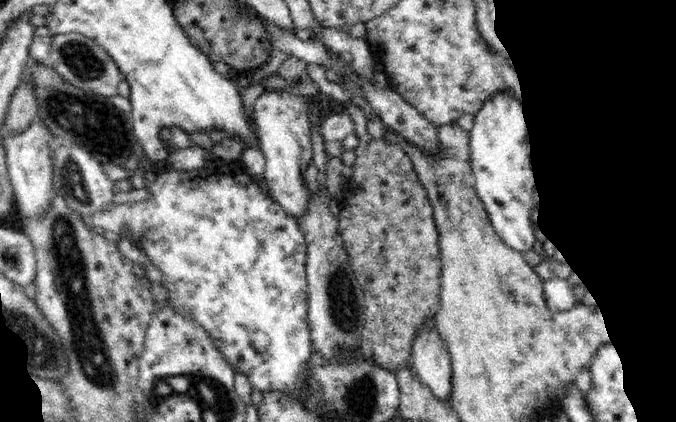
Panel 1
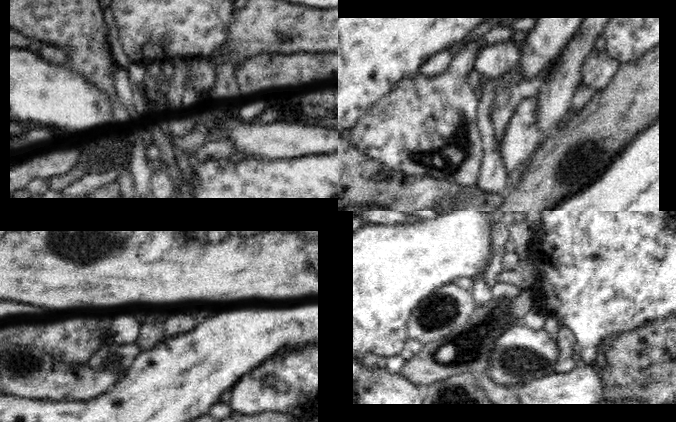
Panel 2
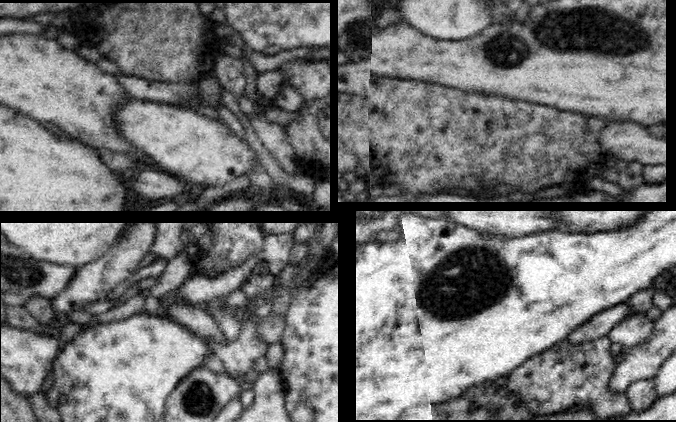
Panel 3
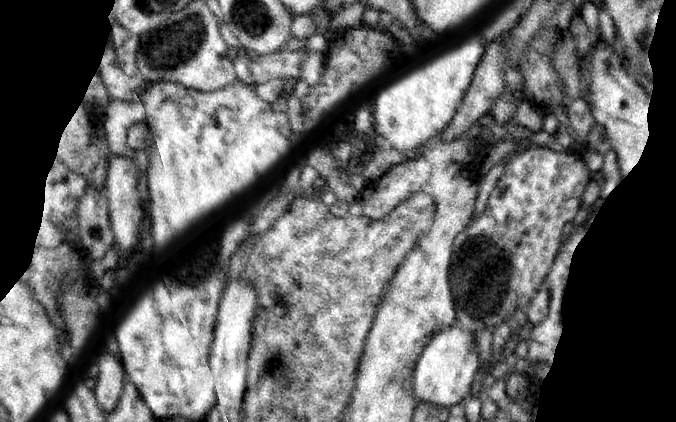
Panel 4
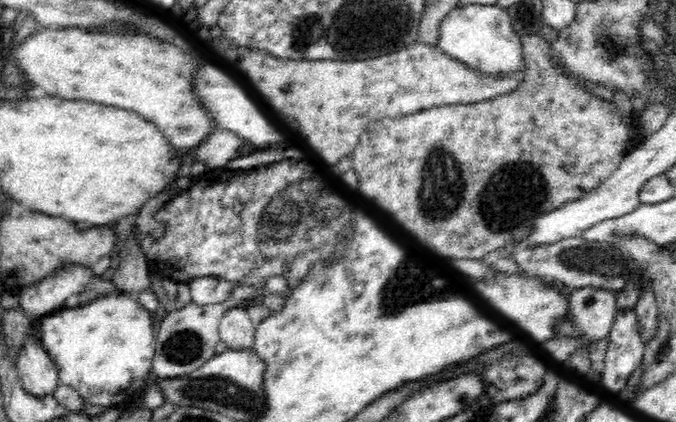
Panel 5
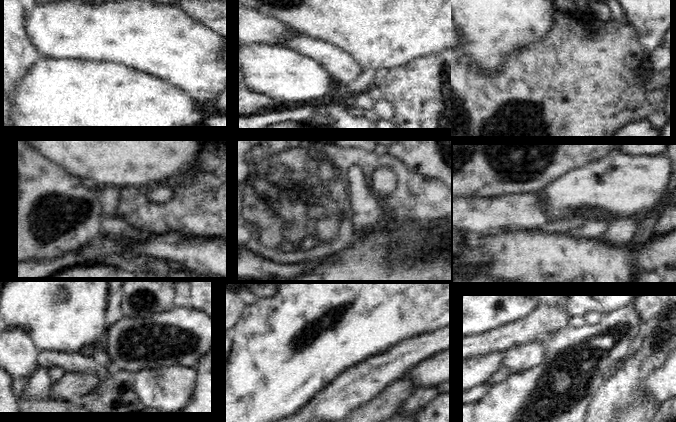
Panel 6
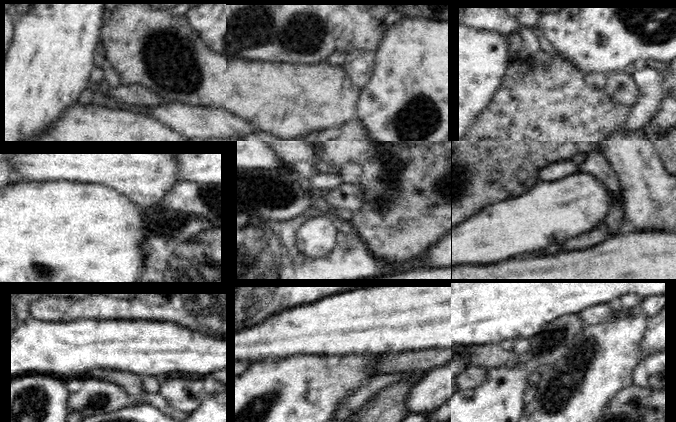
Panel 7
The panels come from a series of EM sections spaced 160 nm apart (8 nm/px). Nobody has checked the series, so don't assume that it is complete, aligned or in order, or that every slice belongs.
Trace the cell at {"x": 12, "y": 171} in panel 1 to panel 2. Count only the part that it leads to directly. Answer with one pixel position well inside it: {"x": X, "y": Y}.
{"x": 562, "y": 396}

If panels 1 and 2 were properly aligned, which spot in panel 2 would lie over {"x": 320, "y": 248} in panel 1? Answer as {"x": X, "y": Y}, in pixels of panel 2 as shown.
{"x": 329, "y": 126}

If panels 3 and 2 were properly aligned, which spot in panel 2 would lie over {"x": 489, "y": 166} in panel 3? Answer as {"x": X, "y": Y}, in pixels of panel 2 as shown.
{"x": 15, "y": 342}

